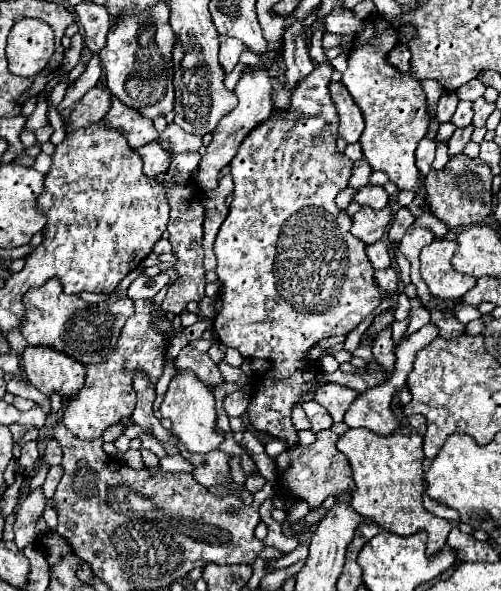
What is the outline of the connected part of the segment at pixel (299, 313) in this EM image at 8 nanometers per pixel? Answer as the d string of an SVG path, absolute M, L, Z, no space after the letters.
M320 62L314 66L316 70L312 70L306 78L302 78L302 82L298 82L298 86L294 86L290 92L290 106L286 110L276 110L272 112L270 118L266 118L266 122L260 122L258 128L250 130L250 134L242 140L242 146L238 148L238 154L234 156L234 160L230 162L230 172L232 172L232 178L234 178L234 194L232 194L232 204L230 204L230 212L226 216L226 220L222 222L220 226L220 232L216 236L216 242L214 242L214 252L216 252L216 258L218 258L218 268L216 268L216 274L218 274L218 280L222 282L222 292L220 292L220 298L224 302L222 310L218 312L216 320L214 320L214 330L216 330L216 336L218 340L224 344L224 346L232 346L236 348L244 358L264 358L264 360L272 360L274 362L274 368L267 372L265 375L257 378L254 396L252 396L252 402L248 404L248 416L250 416L250 422L254 424L256 430L262 430L262 432L268 432L270 436L276 436L276 438L282 438L288 442L288 448L294 446L298 442L296 438L296 428L290 420L290 414L292 414L292 406L300 400L302 392L310 390L312 388L312 378L308 372L306 372L306 364L302 364L304 360L304 352L308 348L312 348L318 340L322 338L328 338L328 336L338 336L338 334L348 334L352 332L354 328L358 328L358 324L370 316L382 302L382 296L380 296L380 290L374 282L374 268L370 266L370 260L366 258L366 244L362 244L358 238L354 238L350 234L350 226L352 226L352 220L346 212L338 210L336 208L336 194L340 190L344 190L348 186L348 178L350 178L350 172L352 172L352 162L348 158L344 158L342 154L336 152L336 138L338 138L338 114L336 114L336 106L330 98L330 92L328 92L328 84L330 84L330 76L334 72L334 66L328 64L328 62Z

